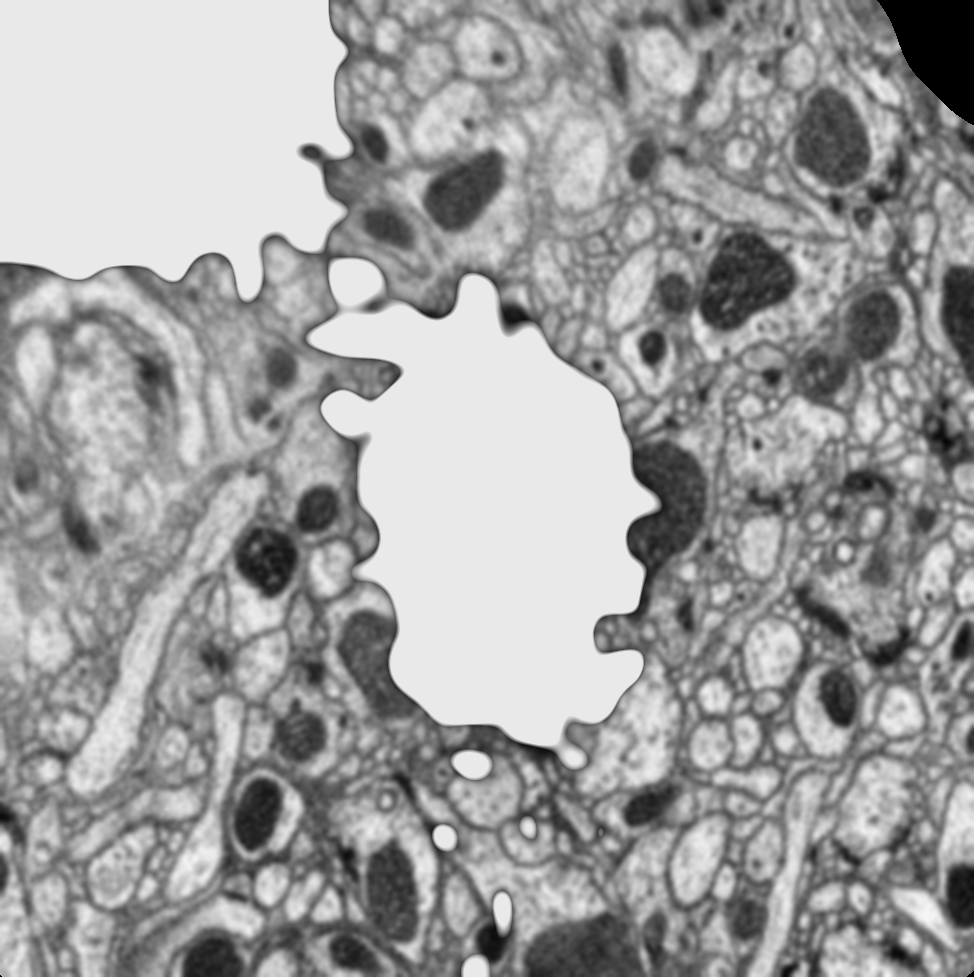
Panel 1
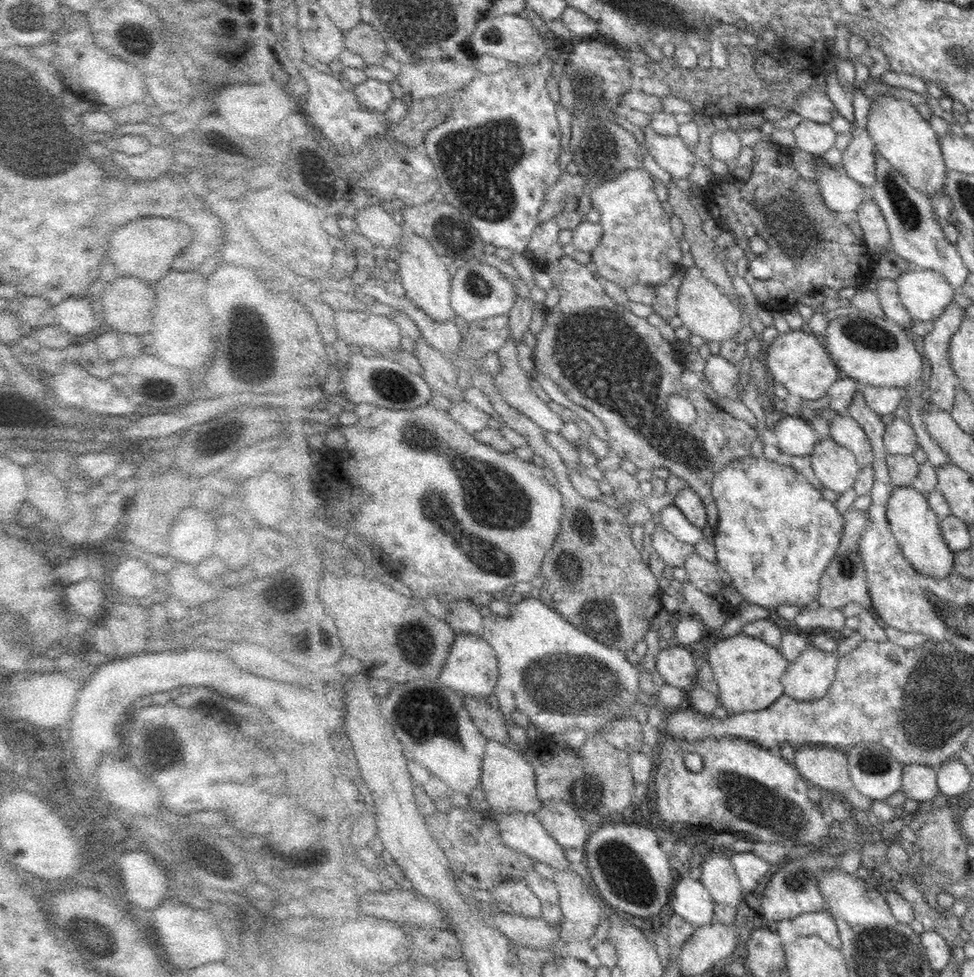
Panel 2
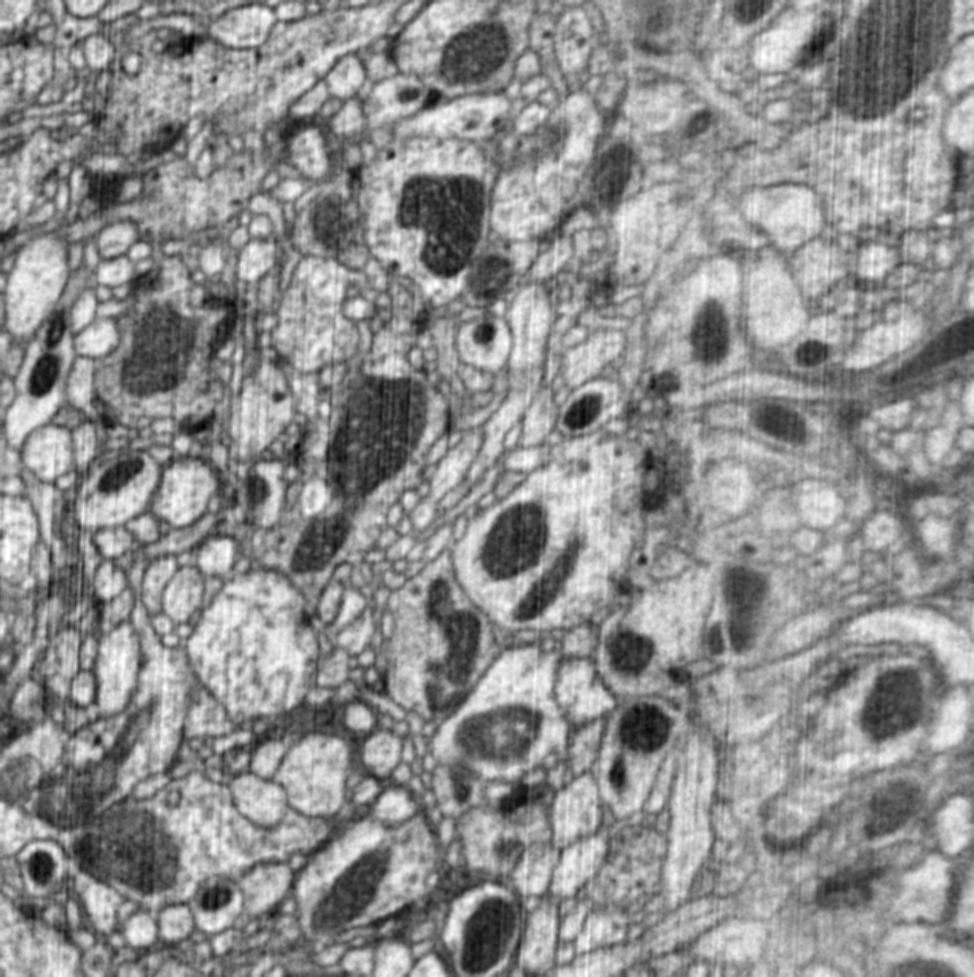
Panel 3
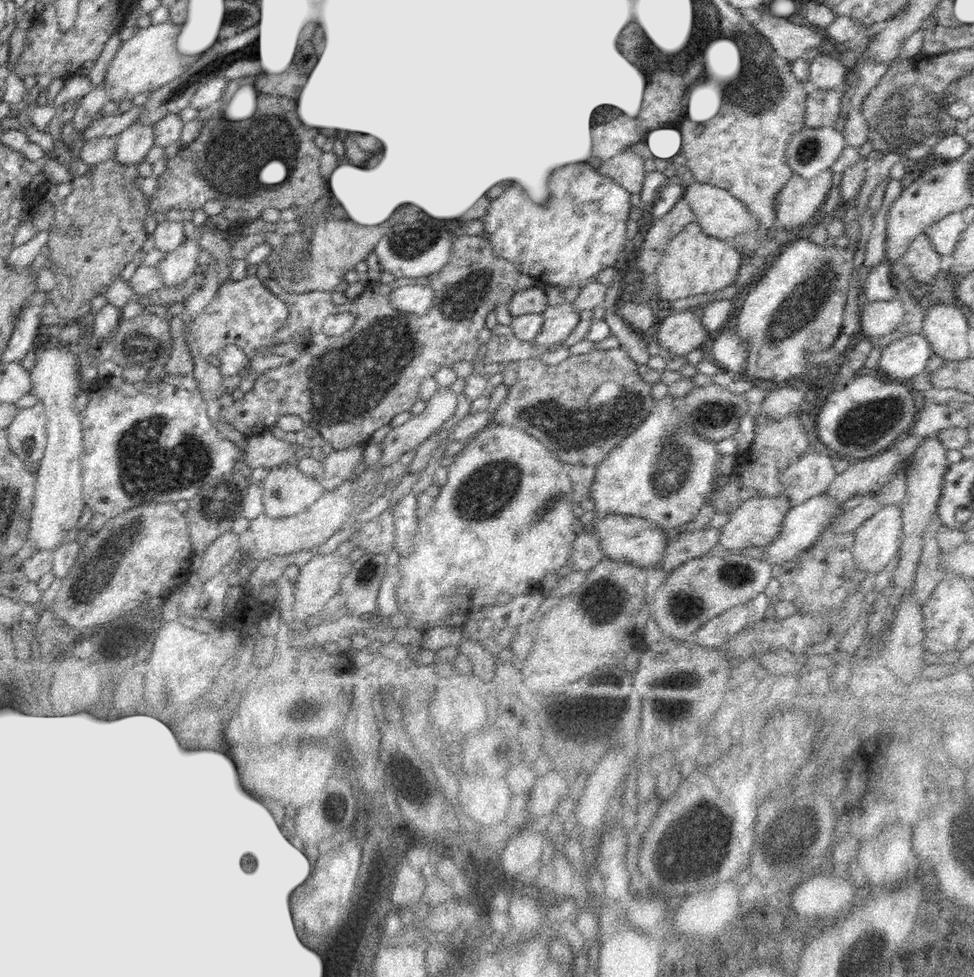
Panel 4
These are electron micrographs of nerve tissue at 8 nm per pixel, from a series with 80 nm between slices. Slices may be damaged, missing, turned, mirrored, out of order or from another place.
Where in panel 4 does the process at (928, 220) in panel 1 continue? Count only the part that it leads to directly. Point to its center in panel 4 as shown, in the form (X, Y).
(10, 382)

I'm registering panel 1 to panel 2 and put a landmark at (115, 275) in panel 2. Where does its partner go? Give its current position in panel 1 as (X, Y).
(445, 45)

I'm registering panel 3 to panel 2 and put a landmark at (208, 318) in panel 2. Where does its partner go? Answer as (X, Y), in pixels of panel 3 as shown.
(748, 296)

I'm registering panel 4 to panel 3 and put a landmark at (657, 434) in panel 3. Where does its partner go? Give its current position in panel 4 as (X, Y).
(396, 647)

